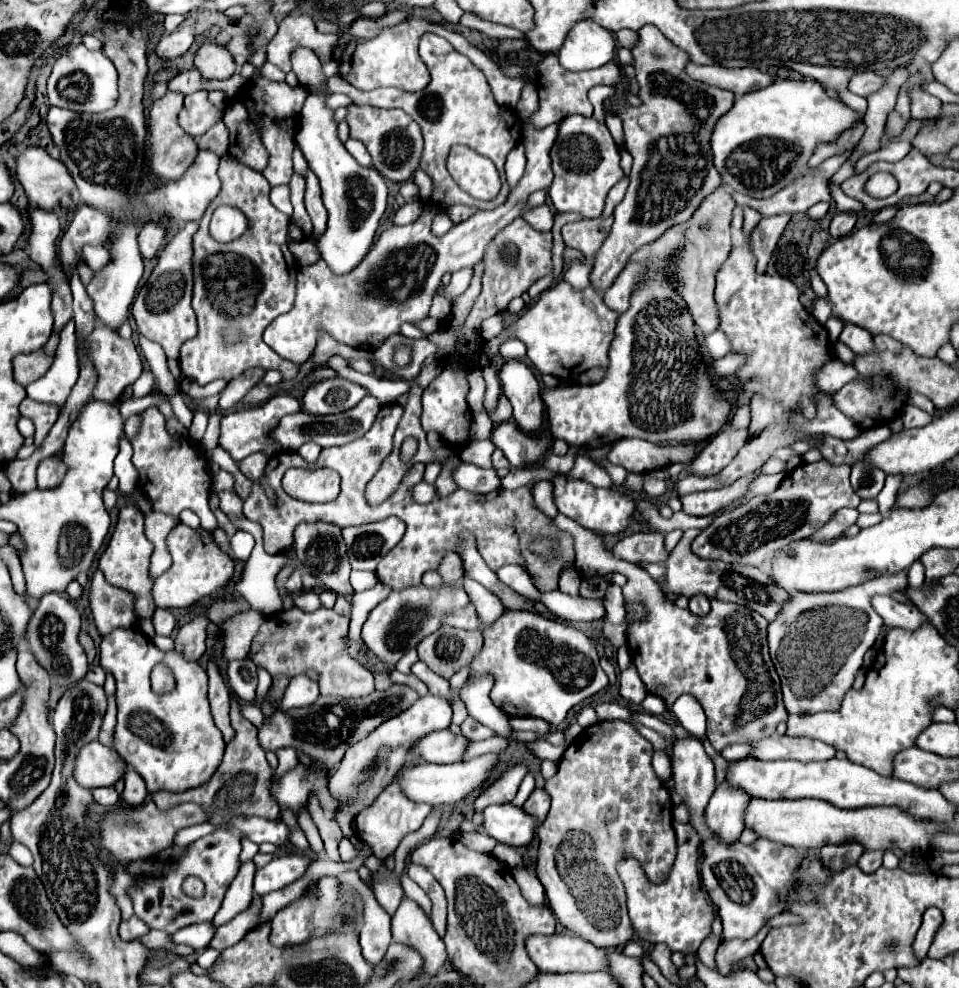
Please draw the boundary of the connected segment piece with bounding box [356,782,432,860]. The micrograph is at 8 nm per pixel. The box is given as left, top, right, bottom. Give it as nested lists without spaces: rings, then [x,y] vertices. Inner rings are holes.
[[[394,782],[386,790],[380,792],[380,796],[374,800],[374,804],[364,808],[356,816],[356,830],[358,830],[358,836],[364,840],[364,844],[368,844],[372,854],[380,860],[386,860],[390,854],[394,854],[394,850],[398,848],[400,840],[406,834],[410,834],[422,826],[422,822],[430,814],[430,810],[432,810],[432,806],[416,804],[416,802],[410,802],[406,796],[402,796],[398,784]]]

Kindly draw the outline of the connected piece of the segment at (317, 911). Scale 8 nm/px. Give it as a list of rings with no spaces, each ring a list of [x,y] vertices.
[[[324,876],[318,880],[318,892],[314,896],[304,896],[296,902],[292,902],[290,906],[282,908],[274,918],[272,918],[272,934],[270,940],[274,946],[282,948],[282,946],[290,946],[290,944],[302,944],[314,936],[322,936],[326,930],[336,930],[338,928],[338,880]]]

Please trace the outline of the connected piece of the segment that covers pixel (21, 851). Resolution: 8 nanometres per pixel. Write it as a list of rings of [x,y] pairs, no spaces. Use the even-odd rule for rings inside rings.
[[[12,842],[8,854],[10,854],[18,864],[22,864],[22,866],[32,866],[32,854],[30,854],[30,850],[28,850],[24,844]]]

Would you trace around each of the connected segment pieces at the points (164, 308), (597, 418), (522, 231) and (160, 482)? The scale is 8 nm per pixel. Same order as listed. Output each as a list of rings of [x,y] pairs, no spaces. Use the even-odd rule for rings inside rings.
[[[188,222],[158,256],[158,264],[148,278],[148,286],[142,286],[138,298],[132,304],[132,316],[136,320],[136,328],[142,336],[152,342],[158,342],[166,356],[176,360],[182,342],[196,336],[196,314],[190,306],[192,302],[192,236],[198,230],[198,222]]]
[[[678,224],[636,252],[634,260],[646,262],[648,272],[644,284],[634,292],[630,308],[618,318],[606,378],[600,384],[542,390],[554,438],[586,450],[620,438],[642,438],[654,444],[704,442],[726,424],[730,402],[706,376],[688,308],[666,284],[666,264],[680,248],[682,232],[684,224]]]
[[[516,218],[514,222],[510,222],[506,228],[502,228],[494,240],[488,244],[486,252],[484,252],[484,274],[482,274],[482,292],[476,298],[466,322],[460,326],[458,330],[458,342],[454,346],[452,352],[444,354],[442,358],[448,358],[448,362],[452,364],[452,368],[460,368],[466,370],[466,378],[468,378],[468,406],[472,412],[480,412],[484,410],[484,394],[486,394],[486,382],[482,380],[482,370],[478,366],[474,366],[474,354],[482,344],[482,338],[478,334],[482,320],[506,310],[506,306],[510,304],[512,298],[522,296],[538,278],[546,276],[552,272],[552,232],[538,232],[534,230],[528,222],[524,222],[524,218]]]
[[[146,408],[140,414],[140,430],[130,440],[134,448],[131,460],[140,474],[138,486],[152,500],[154,510],[178,516],[182,510],[188,508],[200,516],[202,528],[212,532],[218,522],[208,506],[212,476],[208,476],[206,472],[206,456],[198,454],[199,451],[194,448],[194,442],[190,438],[172,438],[166,432],[164,422],[166,418],[158,412],[158,408]]]

